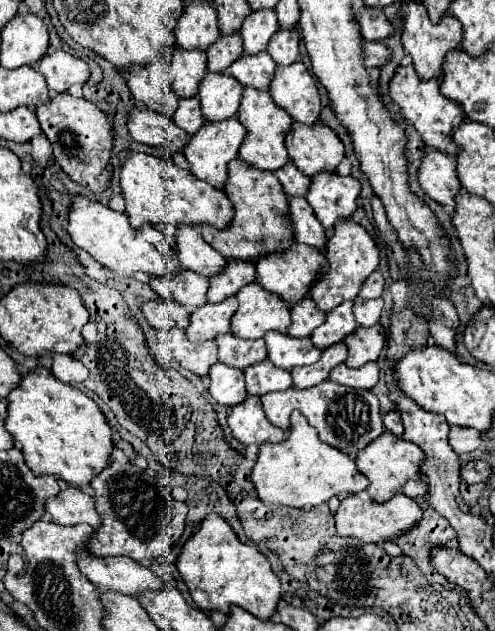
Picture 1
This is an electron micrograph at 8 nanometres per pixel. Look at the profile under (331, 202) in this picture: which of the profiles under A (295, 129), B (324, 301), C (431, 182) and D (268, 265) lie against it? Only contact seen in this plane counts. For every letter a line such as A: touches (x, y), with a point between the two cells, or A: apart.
A: touches (323, 169)
B: touches (335, 223)
C: apart
D: apart

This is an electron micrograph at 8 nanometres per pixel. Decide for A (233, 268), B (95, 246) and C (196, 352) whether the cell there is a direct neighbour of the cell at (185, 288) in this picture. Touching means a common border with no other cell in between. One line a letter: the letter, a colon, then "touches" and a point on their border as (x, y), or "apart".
A: touches (206, 288)
B: touches (167, 275)
C: apart

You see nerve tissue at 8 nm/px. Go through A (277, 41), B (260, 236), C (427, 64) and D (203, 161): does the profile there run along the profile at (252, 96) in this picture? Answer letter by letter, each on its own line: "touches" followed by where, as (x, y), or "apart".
A: apart
B: touches (255, 166)
C: apart
D: touches (245, 133)

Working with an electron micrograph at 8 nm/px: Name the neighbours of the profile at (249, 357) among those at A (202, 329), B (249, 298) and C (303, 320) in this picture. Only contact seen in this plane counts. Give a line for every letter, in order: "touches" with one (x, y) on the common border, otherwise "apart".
A: touches (221, 333)
B: touches (245, 338)
C: apart

